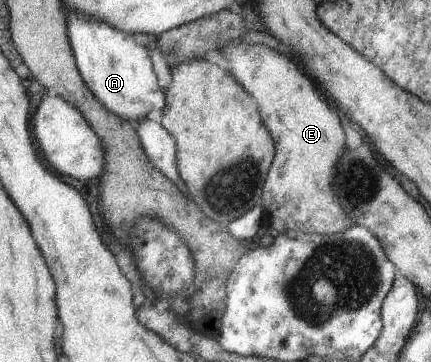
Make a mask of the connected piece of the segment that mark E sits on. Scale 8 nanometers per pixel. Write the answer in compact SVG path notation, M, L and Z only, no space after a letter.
M241 40L227 43L220 50L224 51L224 57L228 60L230 68L234 68L234 74L238 80L260 100L260 112L264 116L264 122L268 124L272 136L275 137L275 159L270 169L265 191L263 192L263 204L266 215L272 218L271 231L283 233L286 231L300 231L302 233L316 233L329 235L341 233L350 228L355 222L351 216L344 212L334 190L334 180L338 171L338 158L344 152L344 132L340 128L340 120L336 112L330 108L330 104L324 100L320 90L312 84L312 78L300 72L300 68L290 60L275 52L266 45L252 46Z

